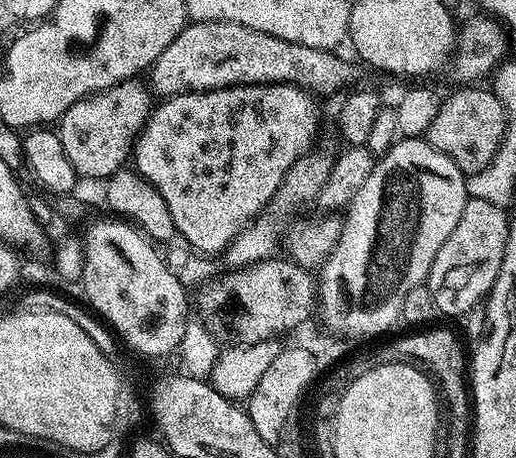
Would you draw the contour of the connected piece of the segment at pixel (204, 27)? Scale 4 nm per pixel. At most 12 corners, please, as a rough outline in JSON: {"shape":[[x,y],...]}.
{"shape":[[232,21],[187,22],[156,57],[158,97],[241,83],[343,90],[334,51]]}

